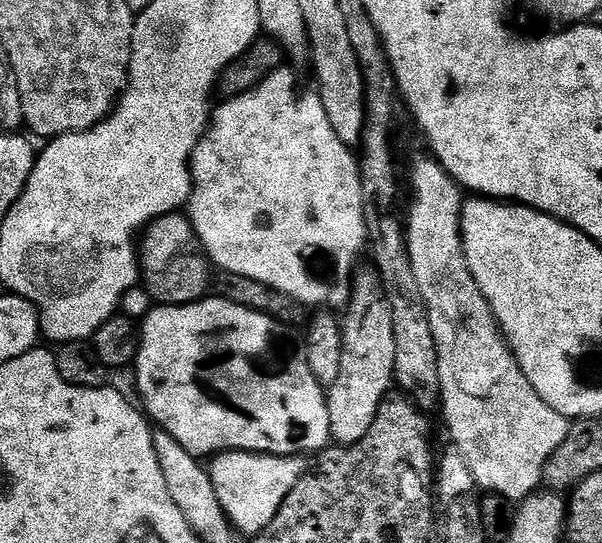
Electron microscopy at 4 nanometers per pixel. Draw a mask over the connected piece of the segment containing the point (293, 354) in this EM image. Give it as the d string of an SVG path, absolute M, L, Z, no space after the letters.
M209 295L204 300L189 305L156 305L142 318L139 330L140 350L134 362L134 370L136 369L136 385L144 400L143 412L163 432L174 435L174 439L178 439L178 443L182 443L182 447L186 447L186 451L190 451L196 458L208 459L217 453L272 453L275 457L295 457L309 455L308 453L316 455L329 448L332 432L325 386L314 379L314 371L310 371L310 363L304 358L297 342L295 345L288 338L289 330L270 315L240 306L225 297Z

